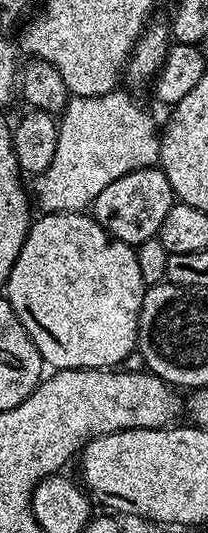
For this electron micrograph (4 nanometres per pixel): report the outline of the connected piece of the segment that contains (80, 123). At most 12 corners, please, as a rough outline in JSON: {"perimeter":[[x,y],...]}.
{"perimeter":[[76,94],[57,119],[44,212],[86,212],[158,164],[154,123],[119,94]]}

